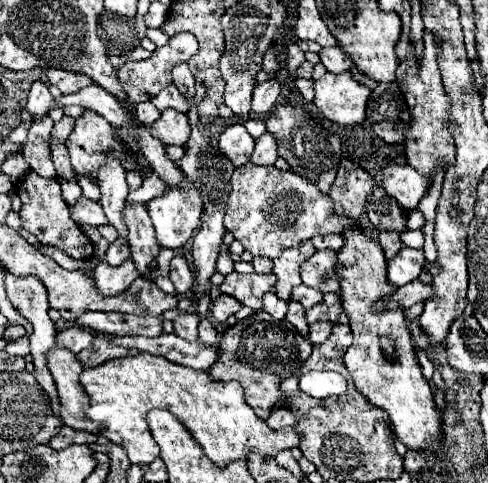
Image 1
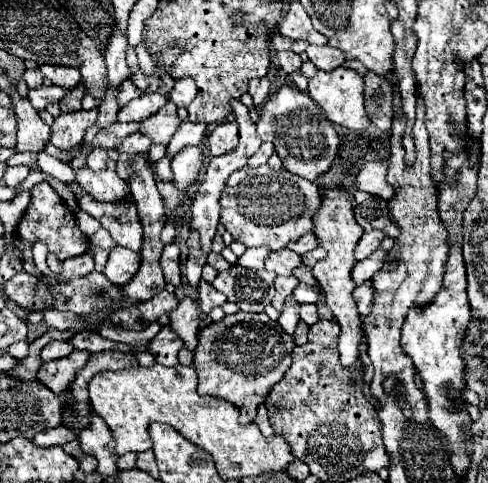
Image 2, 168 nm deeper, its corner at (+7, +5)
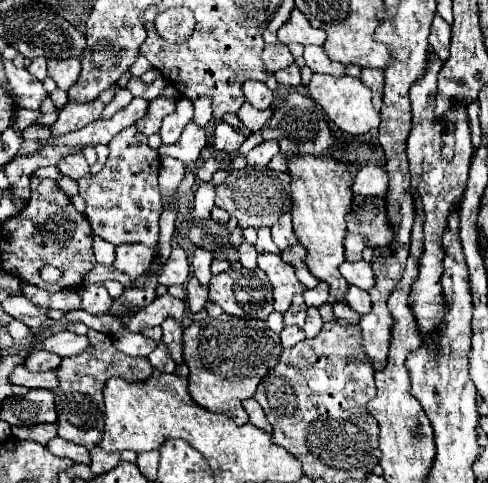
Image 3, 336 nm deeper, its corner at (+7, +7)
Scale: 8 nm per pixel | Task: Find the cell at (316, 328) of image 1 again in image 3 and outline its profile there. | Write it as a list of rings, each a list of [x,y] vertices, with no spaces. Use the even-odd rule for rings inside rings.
[[[284,327],[280,337],[282,337],[284,347],[294,347],[298,341],[306,339],[306,335],[304,335],[304,331],[300,327]]]

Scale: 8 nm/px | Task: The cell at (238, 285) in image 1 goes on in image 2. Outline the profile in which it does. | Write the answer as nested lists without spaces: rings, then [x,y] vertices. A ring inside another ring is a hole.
[[[234,265],[228,271],[220,271],[212,285],[224,293],[228,301],[236,303],[240,311],[262,313],[272,301],[274,277],[270,271],[246,271]]]

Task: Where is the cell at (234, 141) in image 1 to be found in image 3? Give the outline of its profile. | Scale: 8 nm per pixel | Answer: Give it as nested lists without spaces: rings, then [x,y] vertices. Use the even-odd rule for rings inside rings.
[[[220,121],[216,125],[216,133],[214,133],[214,149],[230,153],[230,151],[236,151],[244,143],[244,139],[246,137],[244,137],[242,131],[238,131],[238,129],[230,127],[228,123]]]

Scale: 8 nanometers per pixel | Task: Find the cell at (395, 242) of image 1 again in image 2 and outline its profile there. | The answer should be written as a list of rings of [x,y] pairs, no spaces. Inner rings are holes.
[[[370,231],[370,233],[364,233],[356,245],[356,251],[354,251],[354,257],[360,261],[360,259],[366,259],[368,255],[372,255],[380,243],[384,239],[384,231]]]

